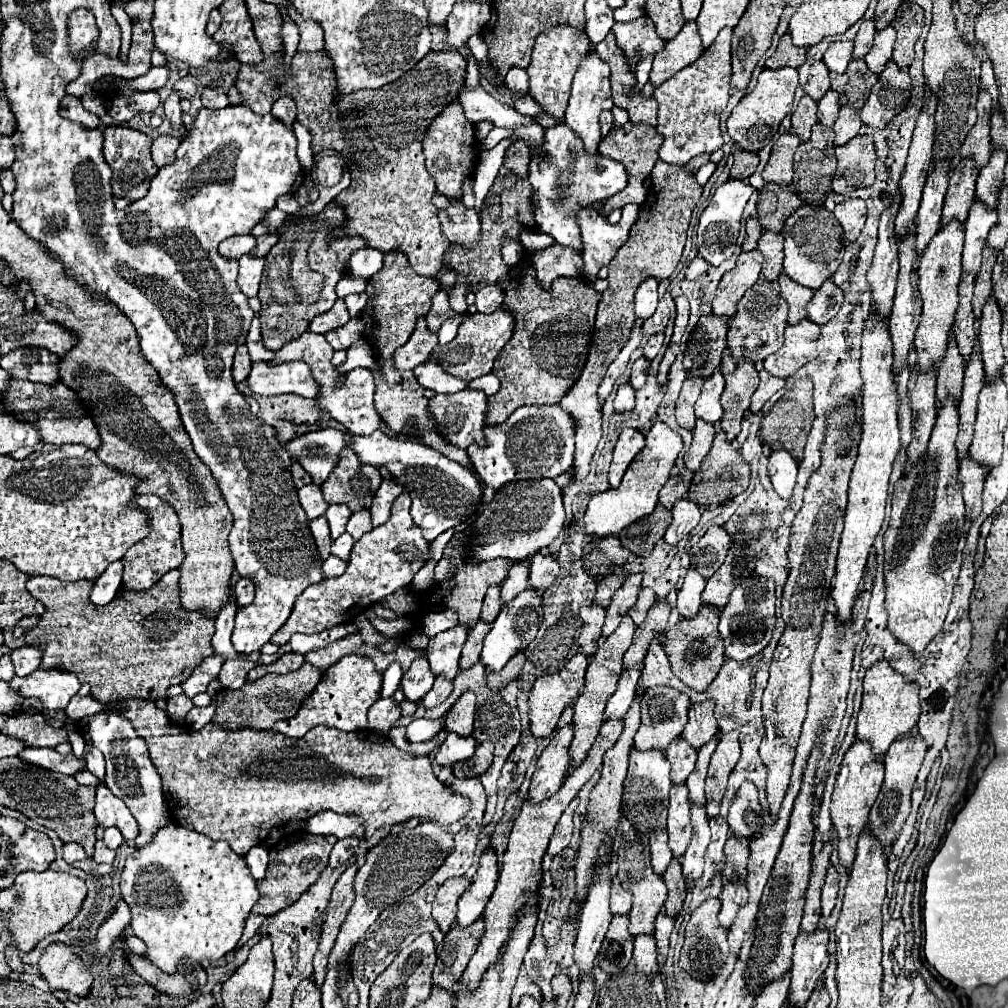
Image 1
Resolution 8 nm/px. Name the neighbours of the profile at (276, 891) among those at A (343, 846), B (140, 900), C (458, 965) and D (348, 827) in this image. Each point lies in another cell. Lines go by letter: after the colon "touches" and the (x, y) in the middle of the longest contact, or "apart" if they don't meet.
A: touches (329, 855)
B: touches (258, 897)
C: apart
D: touches (312, 832)

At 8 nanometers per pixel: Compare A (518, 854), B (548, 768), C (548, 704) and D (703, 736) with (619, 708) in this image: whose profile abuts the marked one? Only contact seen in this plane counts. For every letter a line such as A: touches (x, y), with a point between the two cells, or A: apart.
A: touches (615, 718)
B: apart
C: apart
D: apart

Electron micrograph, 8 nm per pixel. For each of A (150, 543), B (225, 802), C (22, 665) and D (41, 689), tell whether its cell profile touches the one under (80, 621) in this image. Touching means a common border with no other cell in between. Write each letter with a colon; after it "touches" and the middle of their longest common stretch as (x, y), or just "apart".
A: touches (152, 585)
B: touches (138, 698)
C: touches (42, 650)
D: touches (64, 670)

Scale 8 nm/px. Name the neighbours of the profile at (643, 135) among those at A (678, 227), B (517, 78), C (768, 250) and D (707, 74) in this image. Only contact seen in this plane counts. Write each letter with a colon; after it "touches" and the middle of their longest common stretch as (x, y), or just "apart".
A: touches (652, 167)
B: apart
C: apart
D: touches (662, 141)

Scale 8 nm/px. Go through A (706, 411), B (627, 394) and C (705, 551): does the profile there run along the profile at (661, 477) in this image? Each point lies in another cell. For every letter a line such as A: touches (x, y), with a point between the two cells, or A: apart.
A: apart
B: apart
C: apart

